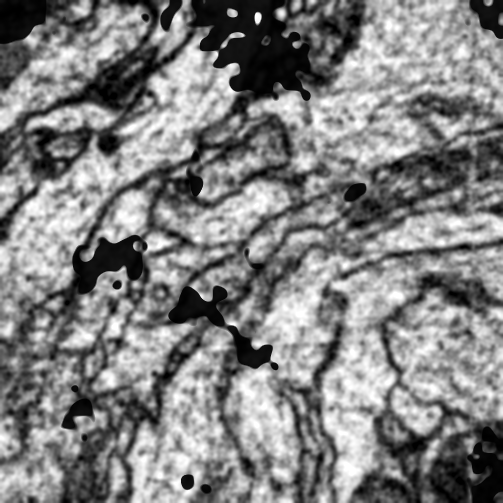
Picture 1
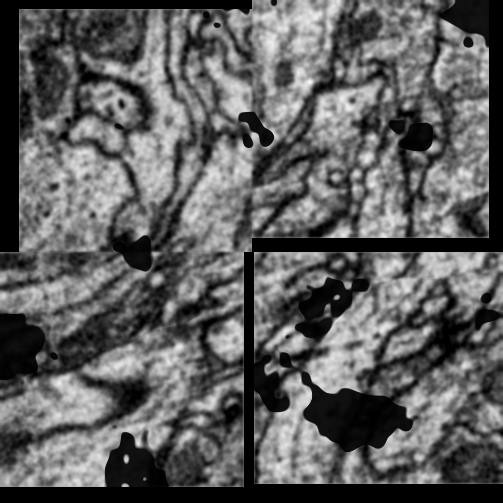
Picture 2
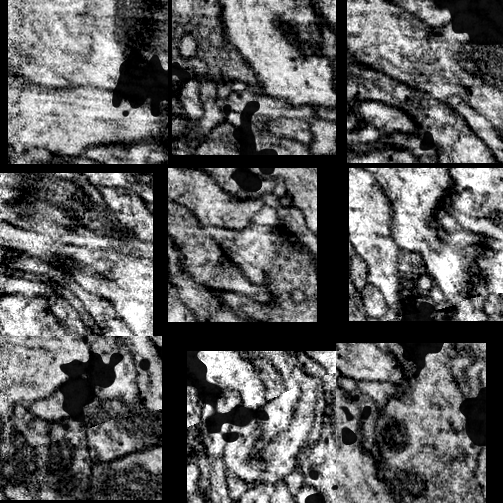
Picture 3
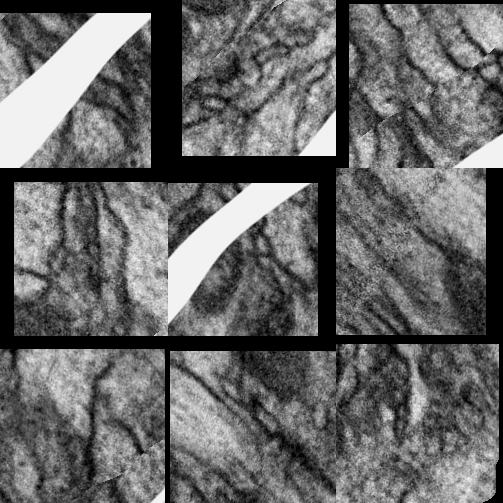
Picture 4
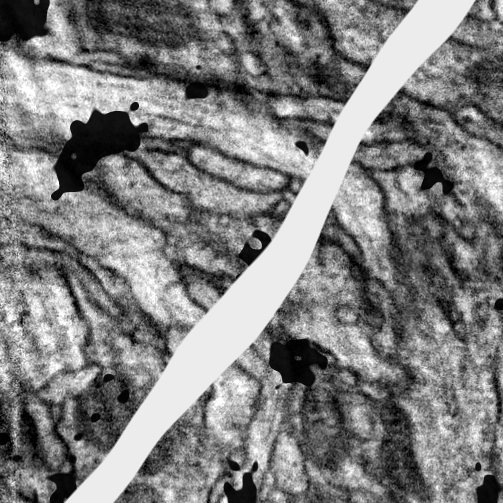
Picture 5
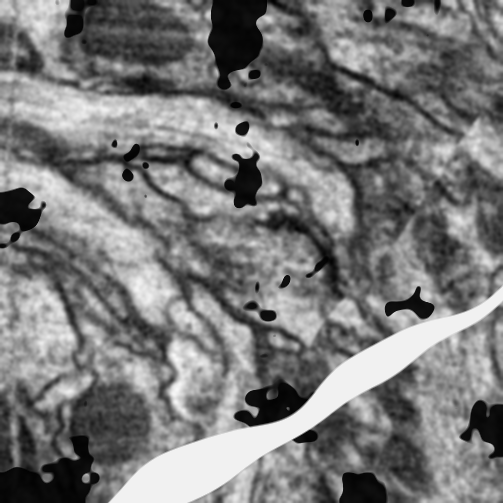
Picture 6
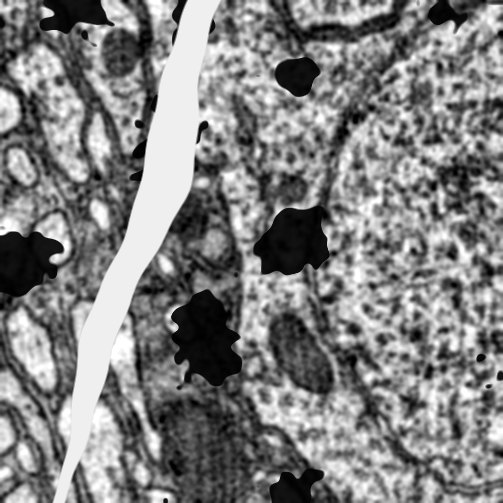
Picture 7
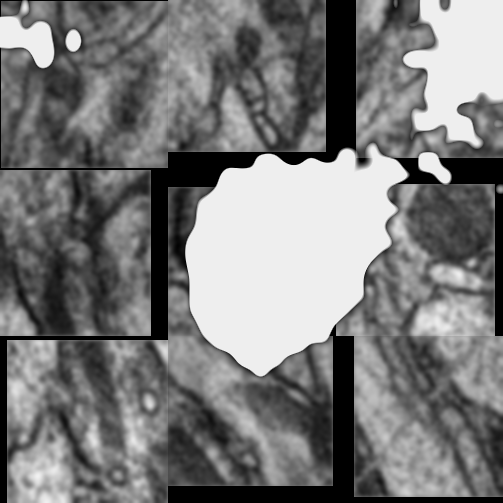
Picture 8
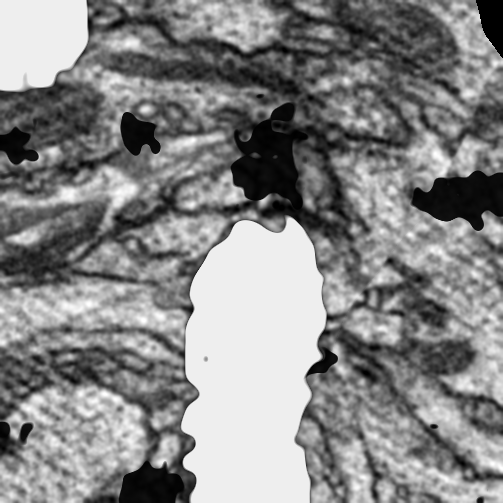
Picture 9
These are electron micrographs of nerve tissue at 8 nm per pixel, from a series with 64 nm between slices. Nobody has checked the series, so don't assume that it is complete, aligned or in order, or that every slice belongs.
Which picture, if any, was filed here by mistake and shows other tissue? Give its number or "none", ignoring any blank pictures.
7

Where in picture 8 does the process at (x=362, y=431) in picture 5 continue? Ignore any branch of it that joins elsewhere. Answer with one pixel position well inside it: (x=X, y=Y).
(x=281, y=75)

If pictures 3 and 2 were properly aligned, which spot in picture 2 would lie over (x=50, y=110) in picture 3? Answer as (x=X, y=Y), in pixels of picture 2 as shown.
(x=63, y=411)

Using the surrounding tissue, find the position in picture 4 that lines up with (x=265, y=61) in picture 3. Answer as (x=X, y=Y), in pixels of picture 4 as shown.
(x=17, y=465)

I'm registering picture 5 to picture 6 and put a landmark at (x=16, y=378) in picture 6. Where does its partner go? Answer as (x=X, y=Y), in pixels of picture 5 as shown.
(x=23, y=368)

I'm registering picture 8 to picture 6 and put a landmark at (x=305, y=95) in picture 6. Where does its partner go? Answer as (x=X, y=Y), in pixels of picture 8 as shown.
(x=77, y=324)

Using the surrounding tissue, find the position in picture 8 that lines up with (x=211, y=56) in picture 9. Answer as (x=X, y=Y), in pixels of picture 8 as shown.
(x=76, y=360)

